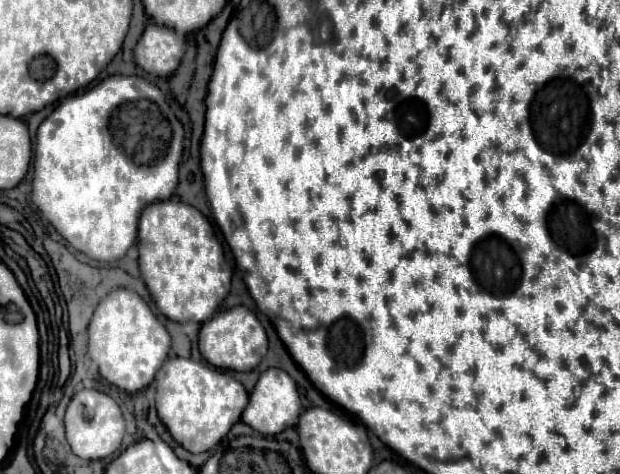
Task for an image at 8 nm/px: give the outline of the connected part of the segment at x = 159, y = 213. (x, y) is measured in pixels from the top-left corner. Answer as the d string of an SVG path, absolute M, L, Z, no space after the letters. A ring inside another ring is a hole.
M181 201L151 203L141 211L137 249L145 285L167 319L203 323L213 317L229 287L225 281L227 273L223 271L223 249L201 211Z

